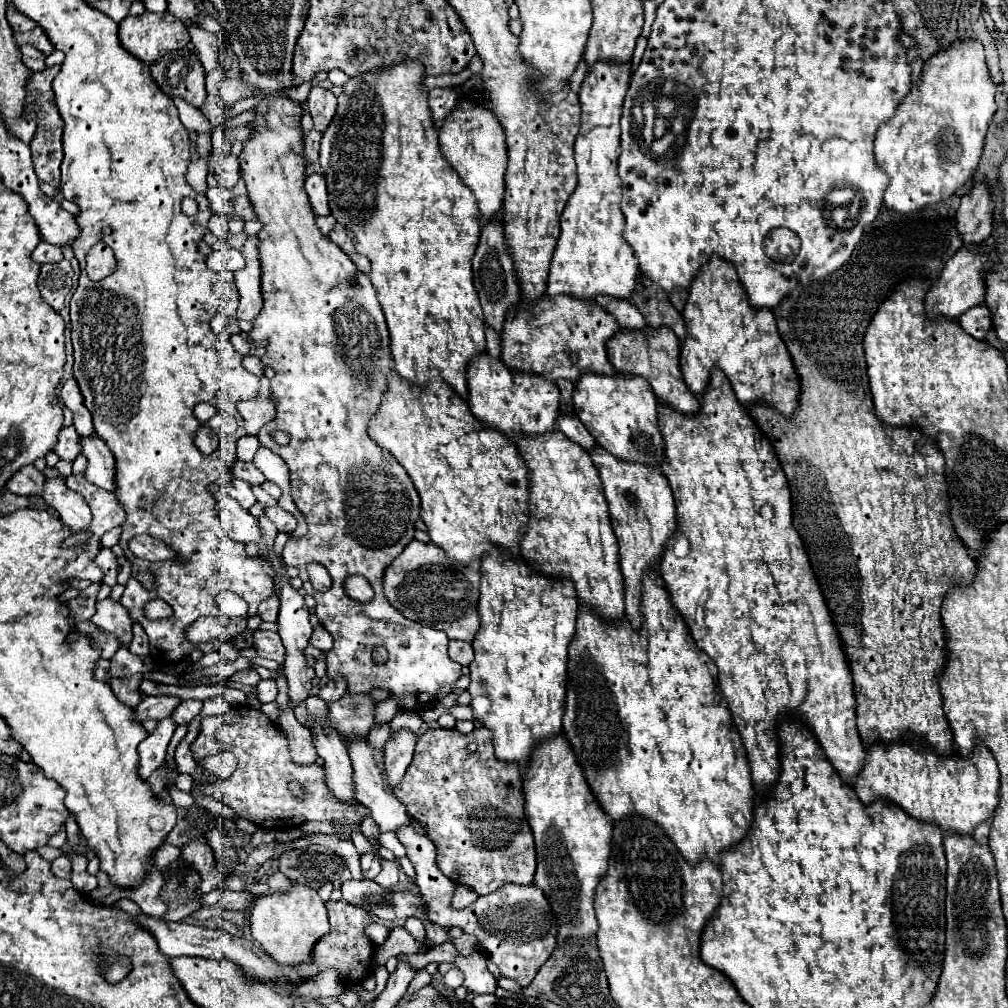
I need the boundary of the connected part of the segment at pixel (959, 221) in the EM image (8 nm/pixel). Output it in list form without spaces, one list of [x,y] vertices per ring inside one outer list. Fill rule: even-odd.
[[[973,185],[969,195],[961,199],[955,215],[955,227],[963,239],[963,245],[977,245],[991,235],[993,205],[987,185]]]

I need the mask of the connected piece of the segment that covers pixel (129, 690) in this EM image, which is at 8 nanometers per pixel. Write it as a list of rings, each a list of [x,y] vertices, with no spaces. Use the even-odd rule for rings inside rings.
[[[141,675],[125,677],[125,679],[111,679],[109,683],[111,683],[113,693],[119,697],[119,701],[123,701],[127,707],[135,707],[141,701],[139,681],[141,681]]]

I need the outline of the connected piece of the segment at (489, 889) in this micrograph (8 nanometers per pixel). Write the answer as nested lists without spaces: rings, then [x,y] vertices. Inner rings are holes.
[[[429,729],[425,735],[419,737],[417,745],[415,745],[415,755],[413,755],[413,761],[411,765],[407,767],[407,773],[403,777],[403,781],[393,789],[395,795],[401,799],[401,803],[407,807],[407,811],[411,813],[411,817],[415,821],[419,821],[421,825],[425,825],[427,829],[427,835],[431,837],[431,841],[435,841],[437,845],[437,865],[439,869],[457,885],[467,885],[471,889],[477,891],[477,895],[489,895],[493,893],[495,889],[499,889],[501,885],[505,883],[521,883],[521,885],[527,885],[527,883],[533,883],[533,875],[535,875],[535,845],[533,845],[533,833],[529,829],[529,823],[525,819],[525,813],[523,813],[523,785],[521,785],[521,773],[519,773],[519,767],[517,765],[511,765],[507,761],[497,761],[495,757],[485,757],[481,751],[475,751],[471,753],[467,749],[467,745],[471,741],[477,741],[477,737],[473,733],[469,735],[463,735],[455,729]]]

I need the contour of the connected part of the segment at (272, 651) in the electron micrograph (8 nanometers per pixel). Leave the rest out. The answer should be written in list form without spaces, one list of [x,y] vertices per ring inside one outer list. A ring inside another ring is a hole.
[[[257,629],[253,633],[253,647],[259,651],[259,655],[269,655],[279,665],[283,665],[283,661],[285,661],[285,647],[283,647],[281,637],[277,633]]]

